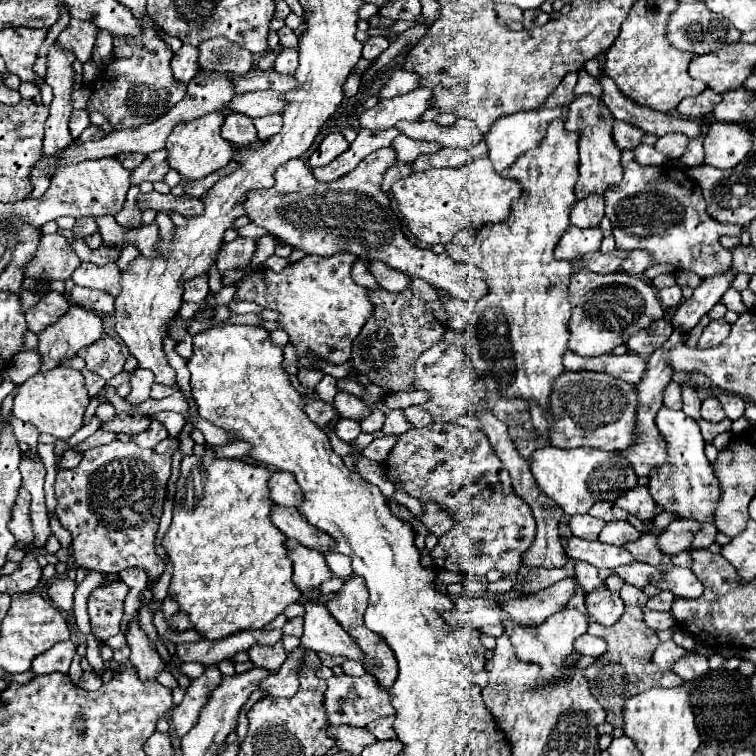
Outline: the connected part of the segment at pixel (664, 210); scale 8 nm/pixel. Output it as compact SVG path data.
M623 150L621 166L625 176L621 184L609 186L605 192L605 214L613 224L617 248L649 250L657 264L671 262L681 270L693 270L707 278L727 272L731 266L731 250L723 248L719 238L731 236L731 224L717 222L707 214L701 186L685 176L677 166L641 166L633 158L633 150Z

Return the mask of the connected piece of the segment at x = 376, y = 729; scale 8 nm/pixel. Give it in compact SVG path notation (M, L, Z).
M391 716L387 718L381 718L381 720L375 720L371 722L371 726L365 726L367 730L371 730L371 734L375 734L377 740L389 740L389 738L397 738L397 732L393 728L393 720Z

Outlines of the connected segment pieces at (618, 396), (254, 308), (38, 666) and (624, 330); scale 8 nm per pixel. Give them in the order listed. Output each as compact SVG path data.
M565 372L559 382L555 382L555 394L551 394L551 408L555 410L555 426L559 426L559 434L551 438L553 446L573 450L581 446L593 446L609 452L619 452L627 450L633 444L633 434L637 428L637 408L639 408L639 398L637 398L637 388L635 384L629 384L621 378L615 378L607 372Z
M233 300L229 304L229 308L233 314L249 314L249 312L259 314L259 312L263 312L263 308L259 308L255 302L249 302L249 300Z
M71 640L57 642L51 650L47 650L45 654L39 654L39 656L33 658L33 662L31 662L31 672L33 672L35 676L51 674L51 672L67 674L75 652L77 652L77 646L75 646Z
M581 256L573 258L575 270L567 286L567 298L571 302L571 344L569 350L583 358L595 358L611 354L621 346L635 330L647 328L653 320L663 318L663 306L657 298L657 290L643 278L627 274L623 270L611 274L595 274L587 270Z

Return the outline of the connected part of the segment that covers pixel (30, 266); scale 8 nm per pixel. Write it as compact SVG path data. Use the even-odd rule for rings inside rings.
M43 234L37 254L23 266L23 274L31 278L67 280L79 266L79 258L71 252L69 242L61 234Z

